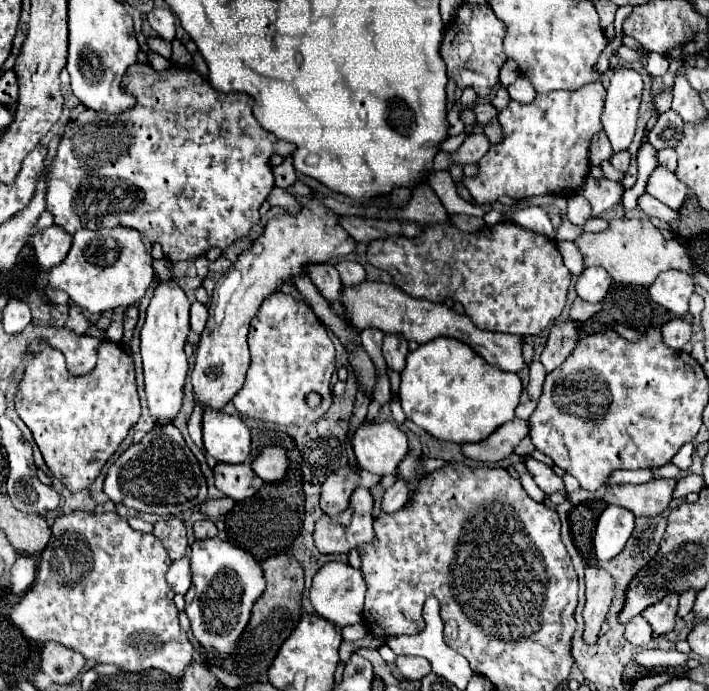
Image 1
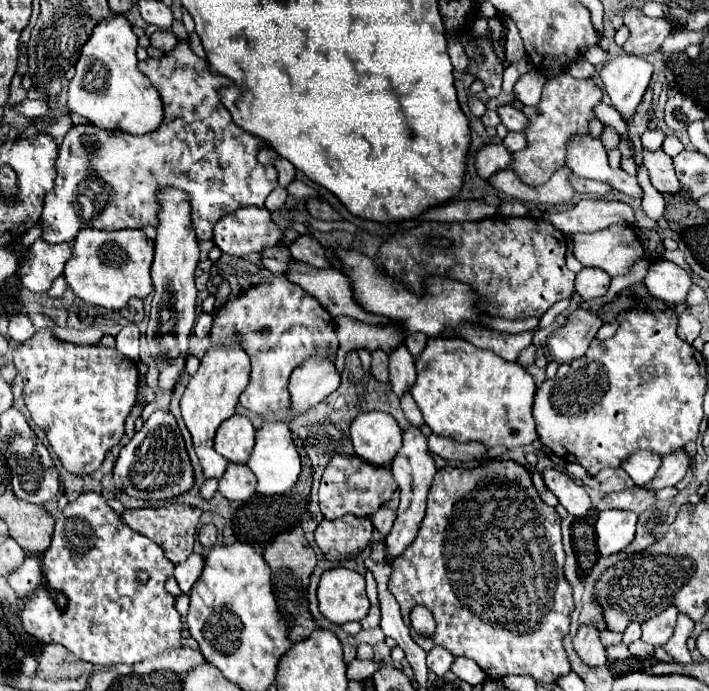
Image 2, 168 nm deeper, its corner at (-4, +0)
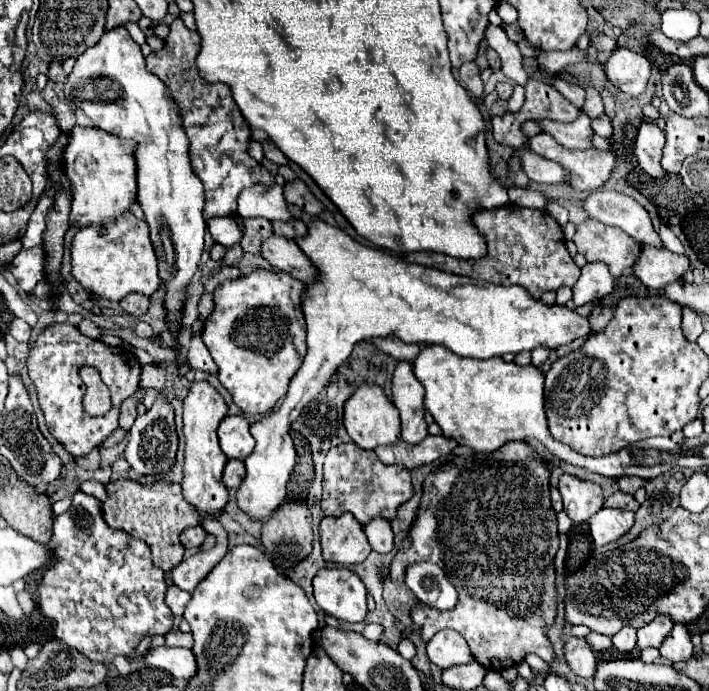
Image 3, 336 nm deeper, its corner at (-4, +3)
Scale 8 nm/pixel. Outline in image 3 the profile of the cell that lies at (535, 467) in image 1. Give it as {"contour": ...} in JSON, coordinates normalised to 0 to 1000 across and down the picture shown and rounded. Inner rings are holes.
{"contour":[[[795,686],[790,692],[787,709],[795,721],[795,741],[804,747],[810,758],[827,755],[852,729],[852,712],[846,700],[818,695],[804,686]]]}

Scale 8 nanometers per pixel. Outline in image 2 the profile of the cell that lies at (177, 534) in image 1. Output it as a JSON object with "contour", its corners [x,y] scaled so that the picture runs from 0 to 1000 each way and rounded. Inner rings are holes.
{"contour":[[[240,728],[223,737],[206,734],[206,737],[181,737],[172,751],[181,763],[186,763],[192,771],[212,777],[214,783],[220,783],[228,795],[231,803],[243,812],[243,815],[257,815],[265,809],[265,803],[271,800],[274,792],[274,771],[282,754],[285,737],[271,734],[271,731],[257,731],[257,728]]]}

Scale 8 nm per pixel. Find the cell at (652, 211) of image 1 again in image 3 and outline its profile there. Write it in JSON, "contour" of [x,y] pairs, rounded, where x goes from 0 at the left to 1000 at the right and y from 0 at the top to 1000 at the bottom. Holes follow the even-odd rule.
{"contour":[[[818,162],[818,171],[810,177],[781,177],[781,174],[762,174],[764,185],[770,194],[781,197],[784,205],[790,205],[801,217],[824,217],[835,214],[835,185],[832,185],[832,171],[827,162]]]}

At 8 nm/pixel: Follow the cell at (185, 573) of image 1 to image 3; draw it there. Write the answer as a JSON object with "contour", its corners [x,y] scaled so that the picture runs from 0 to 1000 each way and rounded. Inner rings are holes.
{"contour":[[[291,747],[285,763],[292,771],[305,776],[305,790],[299,796],[282,796],[279,802],[254,813],[254,819],[243,825],[243,842],[262,857],[271,857],[285,842],[285,836],[291,836],[299,828],[299,822],[316,808],[316,802],[322,797],[322,774],[306,751]]]}

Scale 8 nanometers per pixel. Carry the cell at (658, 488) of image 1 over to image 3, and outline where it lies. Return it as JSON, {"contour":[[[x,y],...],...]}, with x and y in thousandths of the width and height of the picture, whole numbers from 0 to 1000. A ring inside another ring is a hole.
{"contour":[[[866,712],[863,718],[858,718],[855,721],[855,726],[852,726],[852,732],[855,735],[874,735],[874,738],[891,738],[891,741],[897,741],[900,735],[903,735],[903,729],[894,724],[894,718],[889,718],[889,715],[880,715],[880,712]]]}

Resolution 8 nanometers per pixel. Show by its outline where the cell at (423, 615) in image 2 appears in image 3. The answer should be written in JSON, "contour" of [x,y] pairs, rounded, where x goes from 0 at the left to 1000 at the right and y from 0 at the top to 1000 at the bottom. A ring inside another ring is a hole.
{"contour":[[[638,909],[621,912],[604,929],[604,949],[606,949],[606,958],[612,958],[621,967],[660,961],[669,955],[654,920]]]}

